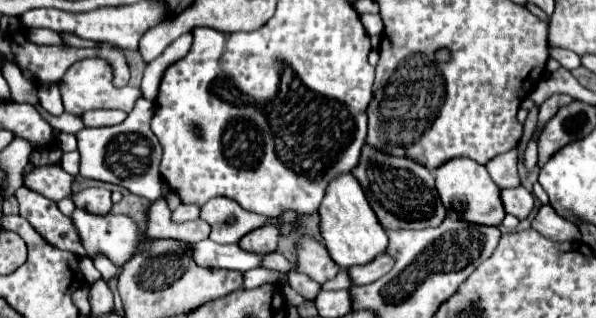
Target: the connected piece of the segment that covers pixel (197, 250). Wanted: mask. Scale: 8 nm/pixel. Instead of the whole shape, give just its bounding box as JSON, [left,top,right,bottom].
[192,239,262,271]

